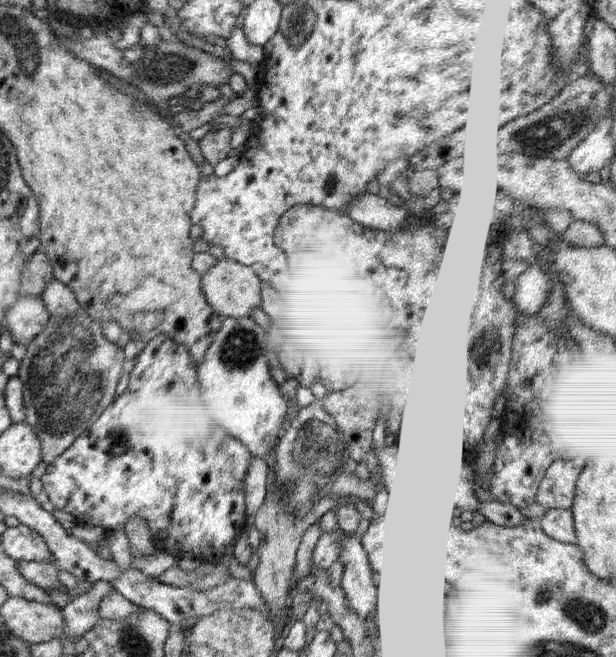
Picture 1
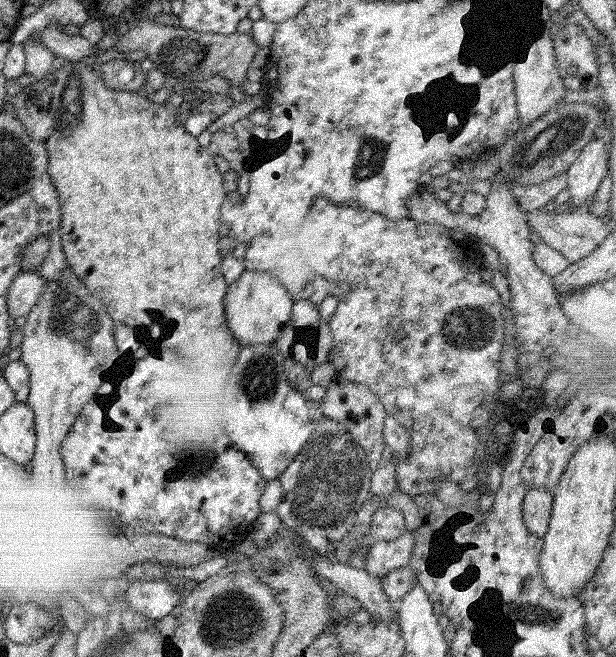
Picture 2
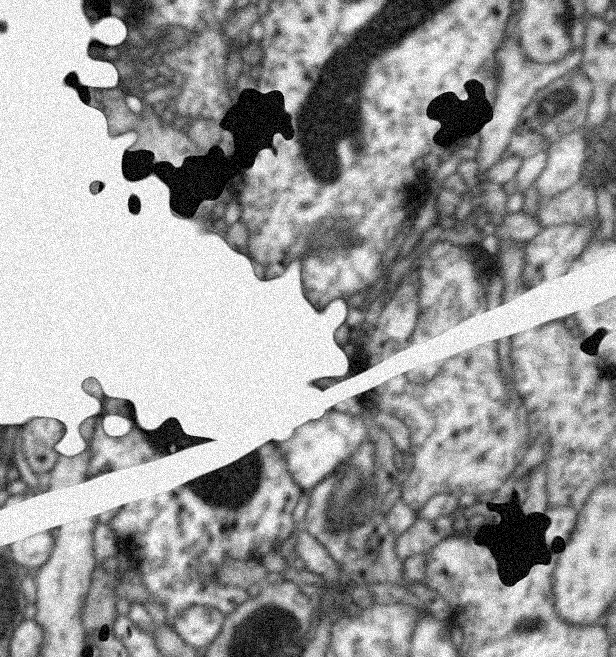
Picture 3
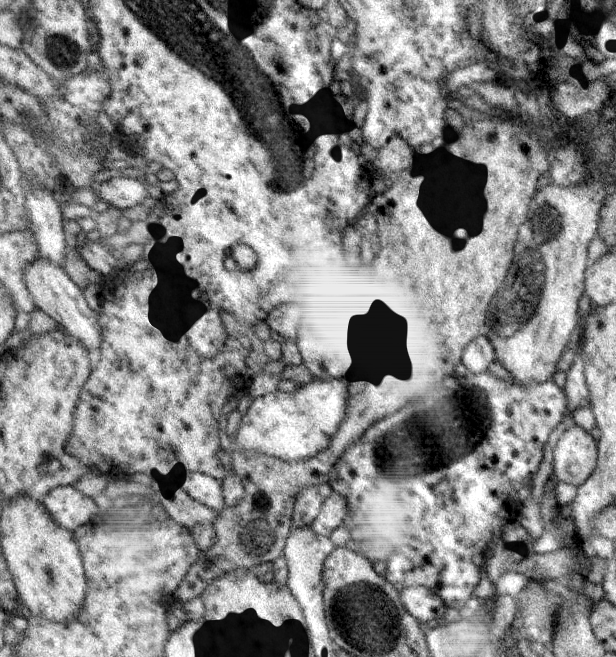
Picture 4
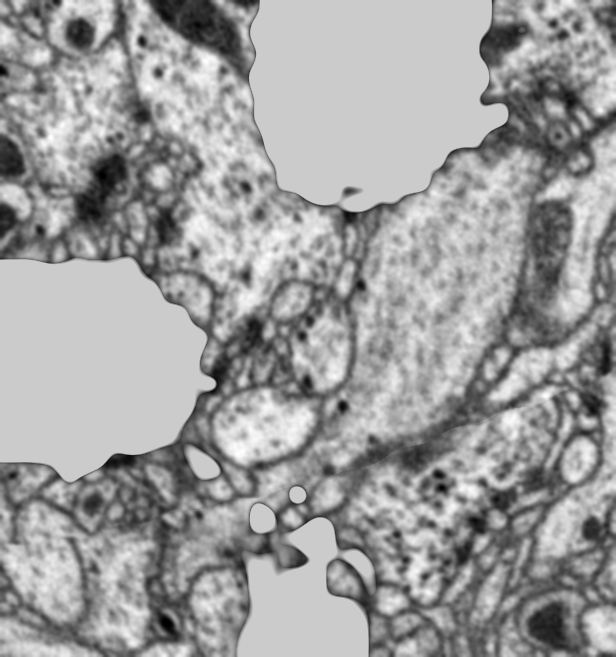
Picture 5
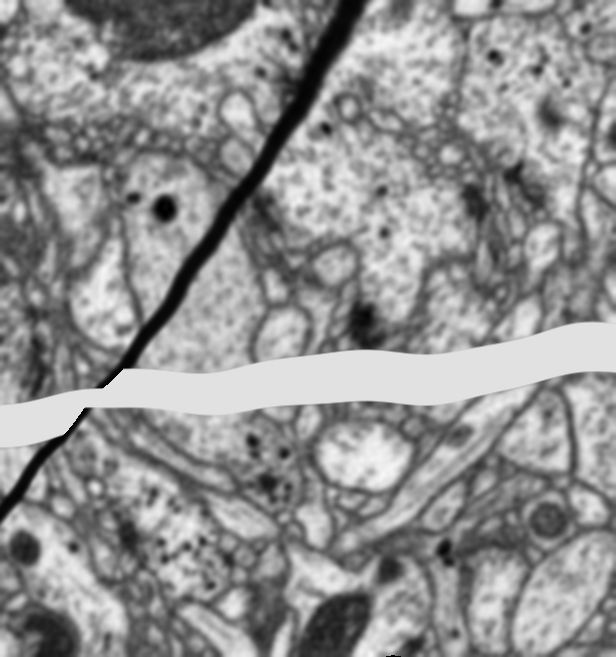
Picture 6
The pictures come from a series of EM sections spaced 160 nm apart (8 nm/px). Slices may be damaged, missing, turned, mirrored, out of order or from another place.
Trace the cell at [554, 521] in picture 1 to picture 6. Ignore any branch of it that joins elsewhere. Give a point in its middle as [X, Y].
[591, 511]

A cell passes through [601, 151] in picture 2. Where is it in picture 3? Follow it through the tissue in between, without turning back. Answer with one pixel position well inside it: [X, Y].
[565, 159]

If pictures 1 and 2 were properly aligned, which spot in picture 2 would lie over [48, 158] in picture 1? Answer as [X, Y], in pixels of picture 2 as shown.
[75, 164]

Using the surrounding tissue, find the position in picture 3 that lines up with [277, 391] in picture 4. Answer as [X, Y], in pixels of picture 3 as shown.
[353, 405]

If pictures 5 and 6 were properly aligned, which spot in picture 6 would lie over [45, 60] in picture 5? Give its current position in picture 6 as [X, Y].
[562, 36]

